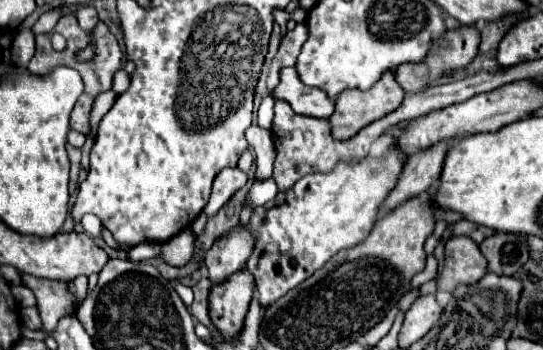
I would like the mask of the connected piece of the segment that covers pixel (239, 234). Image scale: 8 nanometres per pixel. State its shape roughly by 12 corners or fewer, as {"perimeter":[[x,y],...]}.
{"perimeter":[[238,224],[216,240],[204,258],[210,280],[220,284],[244,268],[254,236]]}

